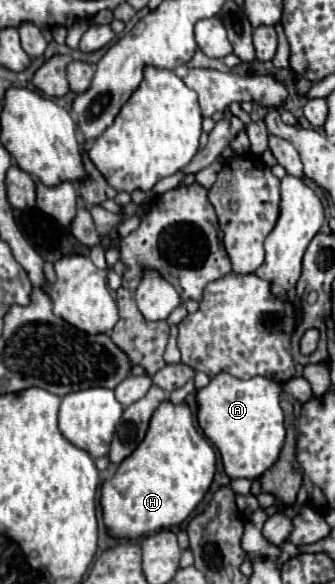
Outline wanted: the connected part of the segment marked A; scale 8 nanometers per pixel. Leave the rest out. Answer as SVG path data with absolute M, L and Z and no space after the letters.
M230 373L216 375L208 387L198 389L198 423L204 435L216 445L224 471L230 479L258 479L274 461L278 461L284 439L284 413L280 407L282 385L268 377L242 381Z

